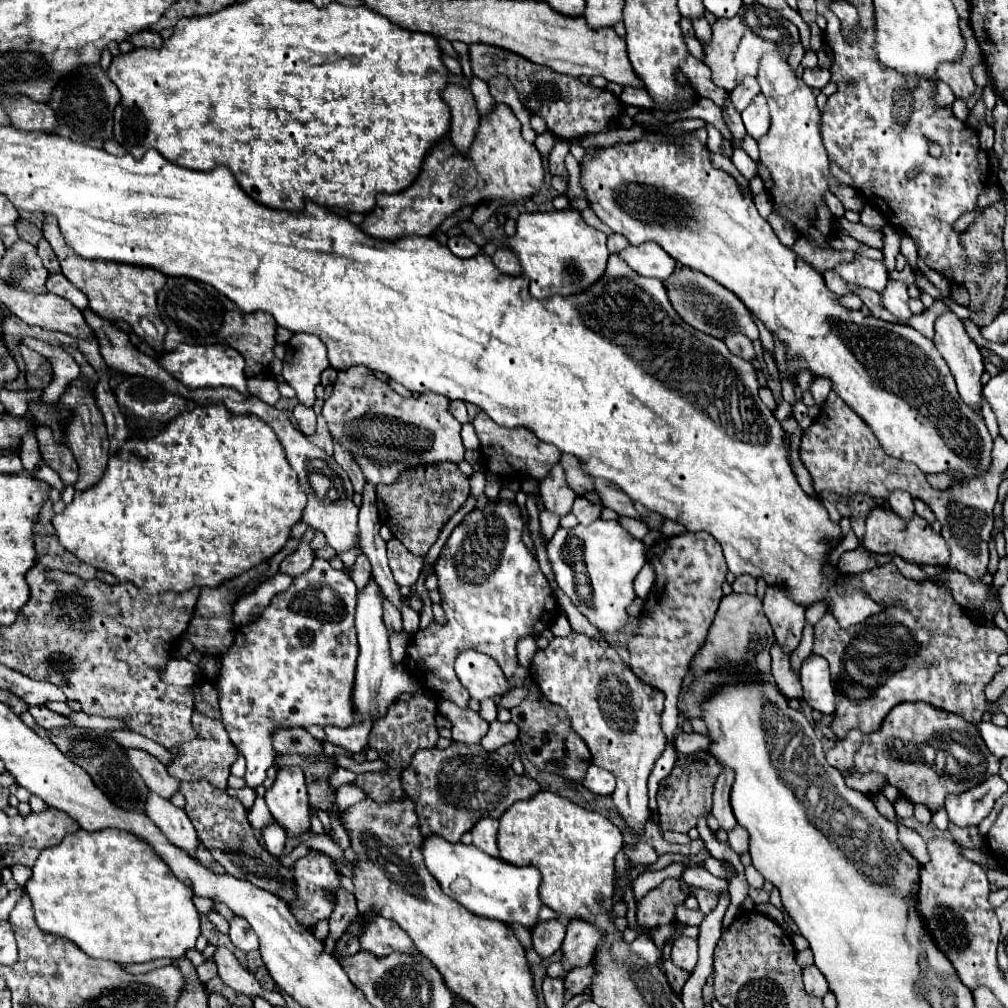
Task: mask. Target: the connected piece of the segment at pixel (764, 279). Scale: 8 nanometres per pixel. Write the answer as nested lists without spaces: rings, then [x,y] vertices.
[[[651,133],[633,143],[603,147],[597,159],[585,157],[581,161],[581,185],[597,217],[615,233],[625,235],[631,245],[653,241],[681,265],[701,271],[733,291],[773,335],[787,343],[789,373],[797,375],[801,369],[809,369],[815,377],[829,377],[839,397],[869,423],[887,455],[911,461],[923,473],[955,469],[963,479],[989,469],[993,437],[983,417],[961,401],[953,375],[935,343],[909,325],[887,323],[873,315],[863,317],[861,311],[839,305],[837,295],[829,293],[823,277],[789,247],[781,245],[771,225],[757,213],[755,203],[741,195],[737,181],[729,173],[711,165],[707,147],[695,137],[681,135],[669,141],[665,135]]]

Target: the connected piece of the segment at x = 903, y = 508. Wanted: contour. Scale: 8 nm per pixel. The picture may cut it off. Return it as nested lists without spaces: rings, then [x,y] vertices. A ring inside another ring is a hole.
[[[893,491],[893,495],[887,499],[891,505],[891,511],[897,513],[901,519],[909,521],[915,515],[915,507],[913,507],[913,497],[907,495],[907,491]]]

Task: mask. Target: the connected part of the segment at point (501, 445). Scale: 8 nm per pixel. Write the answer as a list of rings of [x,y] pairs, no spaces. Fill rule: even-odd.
[[[483,411],[477,413],[473,427],[477,431],[477,437],[481,441],[481,453],[487,461],[487,469],[495,475],[529,475],[535,479],[545,479],[545,475],[549,475],[551,467],[559,461],[561,453],[557,447],[543,443],[541,439],[537,439],[537,435],[533,435],[533,431],[529,429],[507,429],[507,427],[499,427],[497,423],[493,423],[493,419],[489,419]]]

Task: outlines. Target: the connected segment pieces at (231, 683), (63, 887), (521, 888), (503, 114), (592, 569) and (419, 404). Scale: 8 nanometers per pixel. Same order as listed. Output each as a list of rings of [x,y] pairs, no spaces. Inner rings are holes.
[[[315,559],[311,569],[299,575],[287,591],[277,593],[255,621],[237,628],[233,647],[221,655],[223,667],[217,677],[221,719],[231,741],[247,759],[247,787],[255,789],[263,785],[267,769],[275,763],[275,749],[271,745],[273,729],[309,725],[353,727],[357,723],[357,709],[353,703],[353,683],[359,655],[353,625],[355,597],[357,587],[345,571],[333,569],[325,559]]]
[[[79,829],[77,833],[65,835],[59,845],[41,851],[25,891],[33,903],[35,921],[41,931],[73,941],[81,951],[95,959],[107,959],[121,965],[145,963],[159,957],[181,959],[195,947],[199,937],[199,913],[191,901],[193,891],[171,873],[147,843],[119,829],[95,833]]]
[[[433,835],[423,841],[423,857],[429,873],[439,881],[445,895],[459,901],[471,913],[503,921],[507,925],[519,923],[525,929],[533,929],[539,923],[539,911],[543,907],[539,899],[541,873],[537,867],[517,867],[503,859],[489,857],[473,845],[449,843]]]
[[[497,105],[495,111],[489,117],[481,119],[477,139],[473,141],[473,145],[471,145],[471,149],[469,149],[469,153],[465,157],[451,145],[449,137],[439,141],[429,151],[429,155],[425,157],[421,175],[417,177],[417,183],[413,183],[411,187],[407,187],[405,191],[395,193],[395,195],[377,195],[375,213],[369,213],[365,217],[367,221],[361,225],[361,229],[367,235],[371,235],[373,239],[379,239],[379,241],[399,241],[399,239],[409,237],[409,235],[429,237],[429,235],[435,233],[435,229],[451,213],[455,213],[463,205],[475,205],[479,201],[515,203],[515,201],[521,201],[521,199],[529,199],[529,197],[533,197],[533,195],[537,195],[541,191],[543,181],[545,181],[545,169],[543,169],[543,161],[541,161],[539,151],[535,149],[535,145],[529,145],[521,137],[521,123],[513,115],[513,111],[507,105]]]
[[[597,519],[591,525],[577,525],[573,529],[559,527],[547,543],[547,555],[557,587],[601,633],[621,635],[623,629],[635,621],[635,617],[627,613],[627,607],[637,599],[633,579],[645,565],[643,543],[617,521]]]
[[[351,367],[339,373],[333,395],[323,405],[323,417],[329,425],[331,437],[335,443],[341,443],[355,459],[355,463],[361,467],[365,479],[371,485],[393,485],[407,469],[421,465],[433,465],[433,463],[459,463],[463,459],[463,443],[461,443],[461,423],[453,417],[449,411],[451,401],[437,393],[421,393],[419,397],[401,397],[395,393],[389,383],[375,377],[373,371],[367,367]],[[413,443],[425,443],[421,449],[413,447]]]

